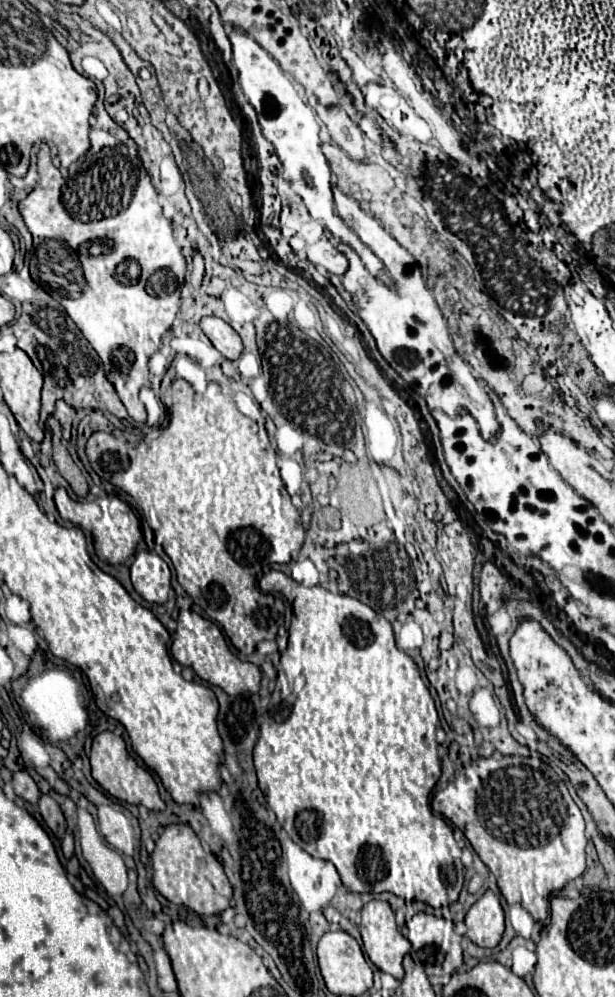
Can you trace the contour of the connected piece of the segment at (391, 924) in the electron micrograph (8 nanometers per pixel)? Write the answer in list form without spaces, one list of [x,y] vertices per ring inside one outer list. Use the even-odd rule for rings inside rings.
[[[369,901],[361,909],[363,921],[359,933],[363,947],[377,969],[391,973],[395,979],[403,979],[403,957],[411,949],[411,943],[401,935],[395,923],[395,915],[385,901]]]

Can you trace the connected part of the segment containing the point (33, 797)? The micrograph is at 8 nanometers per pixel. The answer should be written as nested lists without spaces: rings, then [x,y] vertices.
[[[15,771],[13,773],[13,789],[15,789],[15,795],[23,797],[29,803],[37,803],[39,801],[39,795],[41,795],[39,787],[31,779],[31,775],[25,773],[25,771]]]

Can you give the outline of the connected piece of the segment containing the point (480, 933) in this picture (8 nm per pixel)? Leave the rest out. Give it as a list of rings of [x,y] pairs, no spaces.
[[[485,891],[465,915],[467,937],[479,947],[495,947],[501,941],[505,923],[503,923],[503,907],[499,897],[493,891]]]

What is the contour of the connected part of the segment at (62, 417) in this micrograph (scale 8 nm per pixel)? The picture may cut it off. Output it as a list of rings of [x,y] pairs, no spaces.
[[[59,400],[55,405],[53,415],[61,424],[63,438],[69,441],[71,438],[72,423],[76,415],[76,411],[63,400]]]

